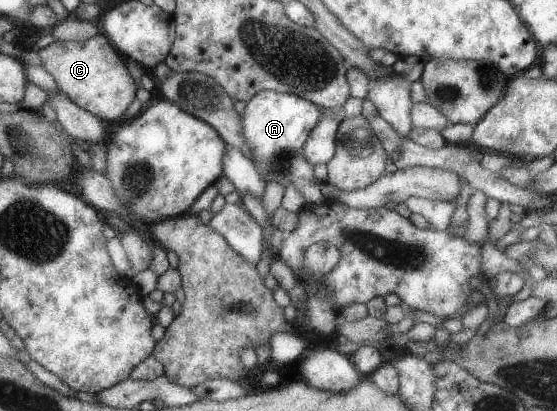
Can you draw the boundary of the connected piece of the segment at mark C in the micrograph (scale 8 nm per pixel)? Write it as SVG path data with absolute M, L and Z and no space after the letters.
M101 33L80 41L55 41L38 49L42 68L52 76L60 92L76 106L95 117L114 122L124 115L124 110L135 100L136 85L126 69L122 54Z

